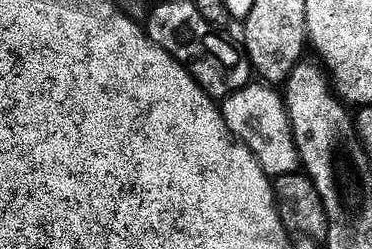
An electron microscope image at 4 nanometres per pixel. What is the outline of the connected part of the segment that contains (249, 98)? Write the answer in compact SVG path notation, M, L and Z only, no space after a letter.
M250 83L242 91L223 98L222 112L228 129L256 156L256 161L269 177L275 179L301 168L300 152L294 139L285 98L270 84Z

